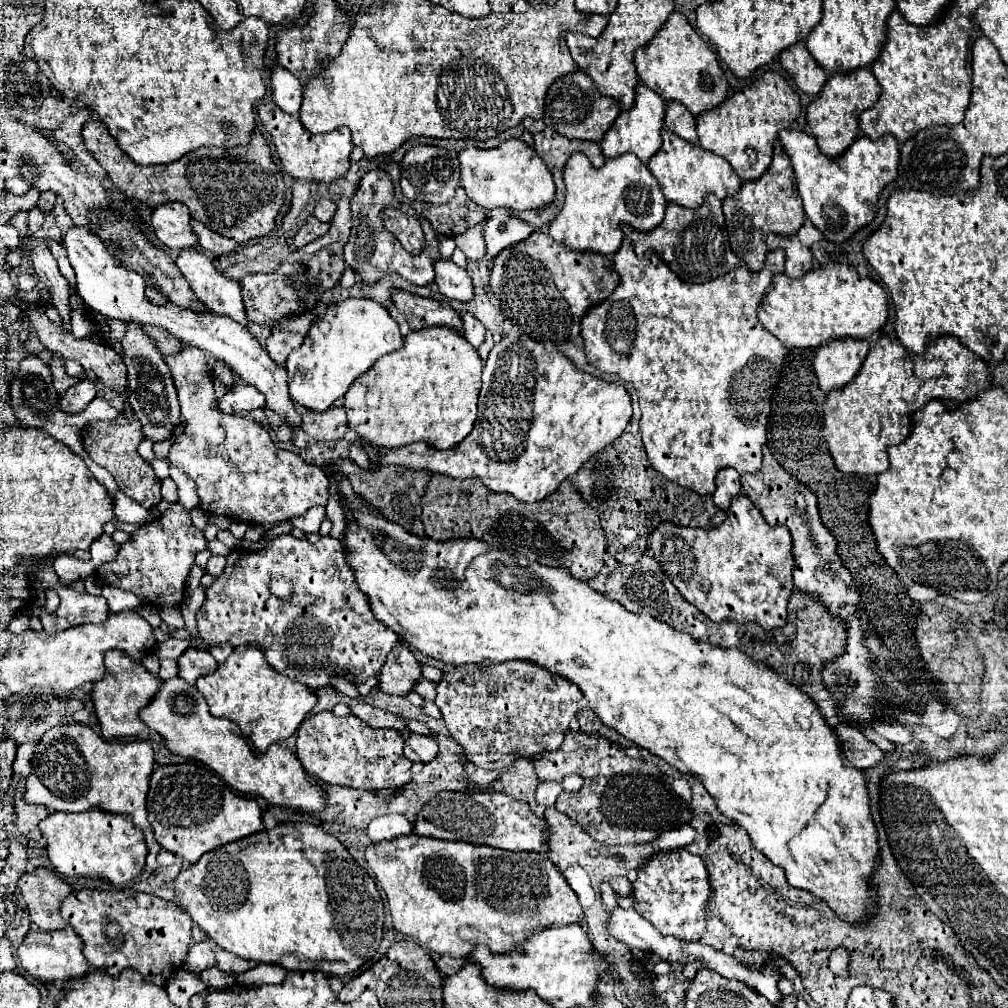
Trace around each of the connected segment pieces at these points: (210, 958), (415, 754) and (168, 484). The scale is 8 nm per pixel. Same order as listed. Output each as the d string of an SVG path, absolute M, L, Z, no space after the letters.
M204 938L198 944L192 944L186 957L186 966L188 966L188 969L192 972L202 972L202 970L214 966L216 960L214 946L216 944L210 938Z
M412 732L404 744L404 754L412 762L430 762L438 754L438 744L432 736Z
M172 478L162 480L162 498L168 502L178 502L178 488Z

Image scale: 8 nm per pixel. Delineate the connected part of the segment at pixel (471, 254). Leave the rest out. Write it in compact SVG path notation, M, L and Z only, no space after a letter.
M480 224L468 228L464 234L458 234L454 238L454 242L470 260L480 260L486 254L486 244L482 240L482 226Z

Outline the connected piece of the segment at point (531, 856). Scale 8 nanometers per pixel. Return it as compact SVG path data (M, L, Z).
M410 834L368 846L366 862L386 892L394 928L406 936L412 936L420 946L438 954L450 954L458 960L464 960L478 944L488 946L494 954L506 954L518 944L524 944L526 938L538 930L568 926L574 922L580 924L584 920L576 892L566 884L562 872L544 854L506 852L500 848Z

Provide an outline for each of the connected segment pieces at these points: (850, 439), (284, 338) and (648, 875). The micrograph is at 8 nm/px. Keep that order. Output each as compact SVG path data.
M950 334L930 342L922 356L904 350L896 338L878 338L856 378L844 388L832 390L824 402L824 440L836 468L864 476L884 472L888 468L886 448L908 436L908 416L914 410L920 410L932 398L942 398L946 404L964 402L988 386L990 372L984 360Z
M272 332L264 344L266 352L270 354L270 358L278 364L278 366L284 366L288 354L298 348L302 344L304 336L300 334L290 334L290 332Z
M674 850L662 854L638 870L638 878L632 882L632 886L636 912L654 924L660 934L676 936L684 942L696 942L702 938L706 932L706 904L710 900L708 870L702 856L692 854L690 850Z

